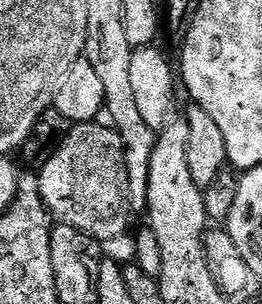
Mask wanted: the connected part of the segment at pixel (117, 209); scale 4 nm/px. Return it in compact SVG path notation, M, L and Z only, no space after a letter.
M75 123L70 126L71 129L67 133L67 138L60 143L55 149L55 154L48 159L43 165L43 170L38 170L37 176L39 178L39 186L41 187L41 199L45 203L47 212L51 214L52 218L60 225L68 225L77 231L81 231L85 235L95 238L100 243L111 241L114 237L119 237L127 229L127 213L129 214L129 202L127 199L127 175L125 172L125 162L123 159L123 140L115 132L114 128L108 127L106 124L100 123Z

